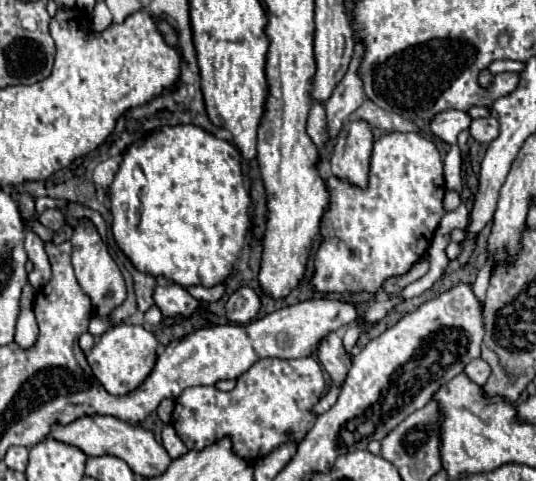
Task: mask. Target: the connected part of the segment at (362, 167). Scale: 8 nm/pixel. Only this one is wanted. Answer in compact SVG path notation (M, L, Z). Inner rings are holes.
M345 122L329 160L333 176L357 188L365 188L369 176L371 146L373 132L367 122Z

